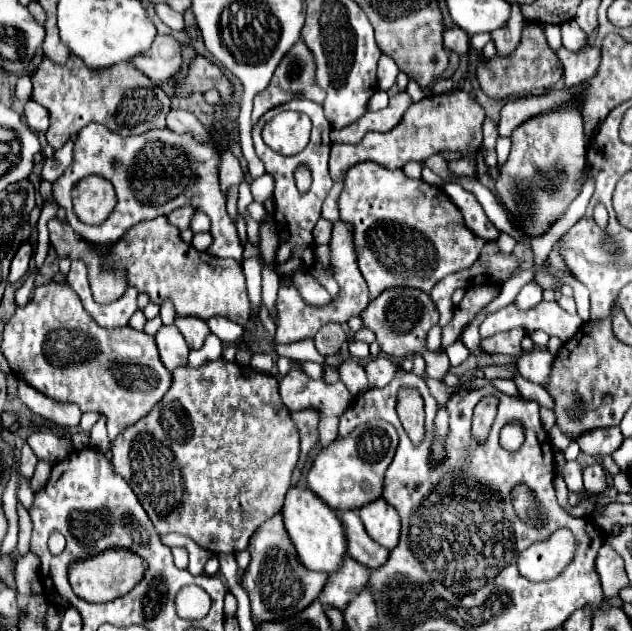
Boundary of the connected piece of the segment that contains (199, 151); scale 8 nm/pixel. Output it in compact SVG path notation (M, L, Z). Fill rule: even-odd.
M223 114L217 118L217 122L207 128L207 140L199 142L191 132L177 134L169 128L151 130L143 136L129 136L123 138L115 132L111 132L103 124L87 124L79 132L79 138L73 148L73 164L65 170L65 174L53 184L55 198L61 206L67 210L67 220L89 242L117 242L125 230L141 222L141 220L153 220L157 216L167 216L177 208L183 208L187 204L193 204L193 208L205 212L211 218L211 236L213 242L205 250L209 256L215 258L235 258L241 260L241 244L237 238L235 224L225 212L225 196L221 192L219 182L219 166L221 156L225 150L225 138L235 130L233 120L229 114ZM119 160L121 166L115 168L113 162ZM87 176L103 176L115 186L117 192L117 204L111 215L103 224L85 224L77 218L71 204L71 188L87 178Z

